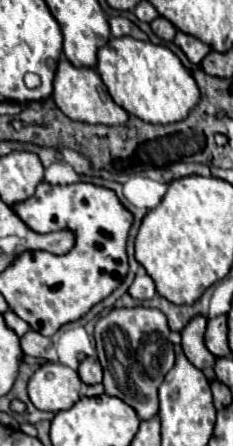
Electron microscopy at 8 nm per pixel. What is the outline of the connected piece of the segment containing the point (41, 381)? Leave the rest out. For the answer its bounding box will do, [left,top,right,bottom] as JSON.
[28,362,82,412]

